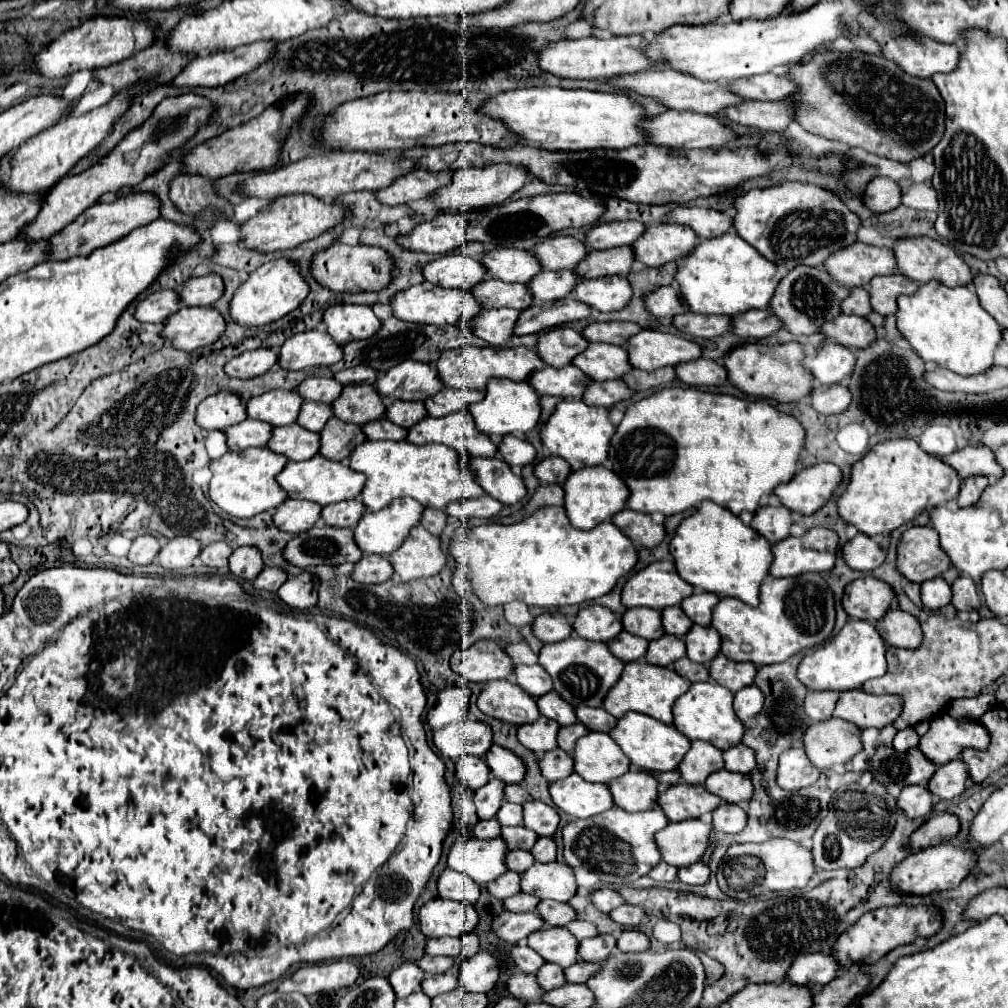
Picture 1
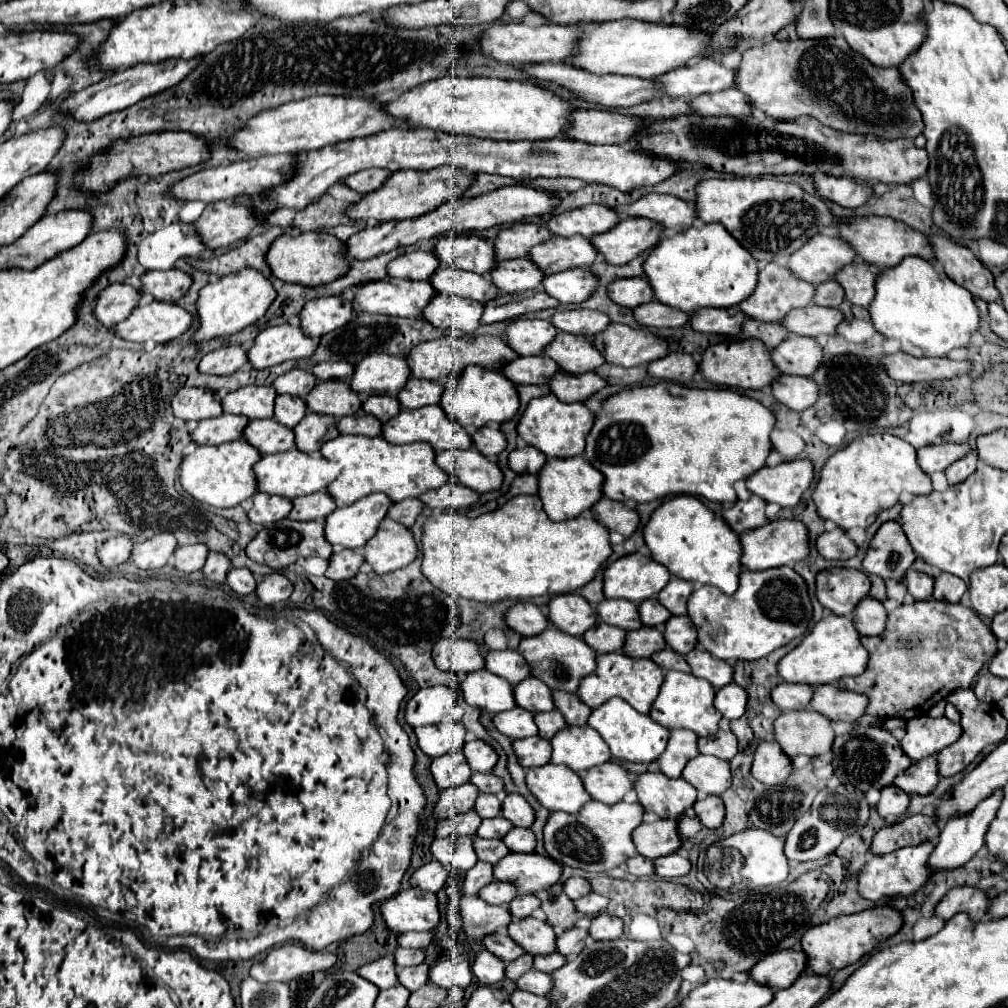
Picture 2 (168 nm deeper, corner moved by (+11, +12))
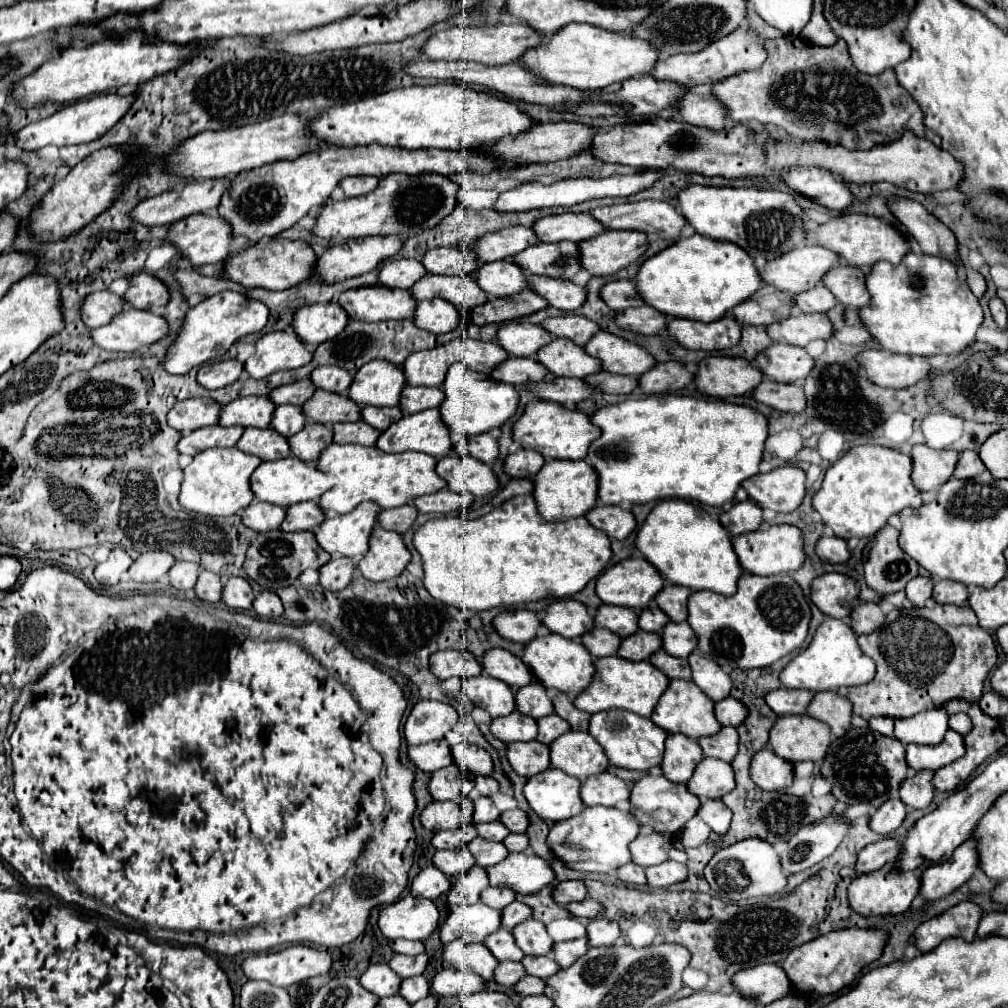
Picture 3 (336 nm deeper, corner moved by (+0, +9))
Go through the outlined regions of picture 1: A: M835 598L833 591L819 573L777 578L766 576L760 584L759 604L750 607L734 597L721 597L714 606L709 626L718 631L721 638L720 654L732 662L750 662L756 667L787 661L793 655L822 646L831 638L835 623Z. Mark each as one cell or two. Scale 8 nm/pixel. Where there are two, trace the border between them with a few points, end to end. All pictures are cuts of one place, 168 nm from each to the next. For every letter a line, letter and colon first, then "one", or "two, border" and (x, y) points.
A: one

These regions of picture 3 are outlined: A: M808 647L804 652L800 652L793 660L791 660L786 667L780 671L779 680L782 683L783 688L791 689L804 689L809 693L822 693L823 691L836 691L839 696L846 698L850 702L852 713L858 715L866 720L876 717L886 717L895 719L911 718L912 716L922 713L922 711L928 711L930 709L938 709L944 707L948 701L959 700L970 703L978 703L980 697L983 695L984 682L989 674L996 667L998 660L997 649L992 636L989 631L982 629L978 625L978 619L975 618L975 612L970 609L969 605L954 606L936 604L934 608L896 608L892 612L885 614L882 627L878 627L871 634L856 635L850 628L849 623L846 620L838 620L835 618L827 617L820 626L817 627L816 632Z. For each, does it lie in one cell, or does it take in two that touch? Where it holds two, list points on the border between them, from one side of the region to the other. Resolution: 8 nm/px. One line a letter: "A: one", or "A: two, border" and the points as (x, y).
A: two, border (857, 635), (857, 646), (874, 663), (875, 673), (865, 683), (840, 686), (835, 690)

